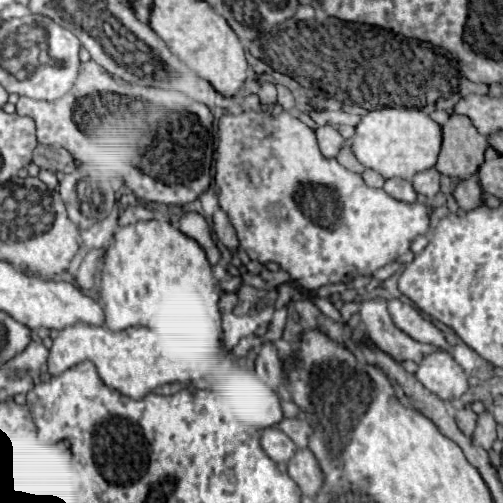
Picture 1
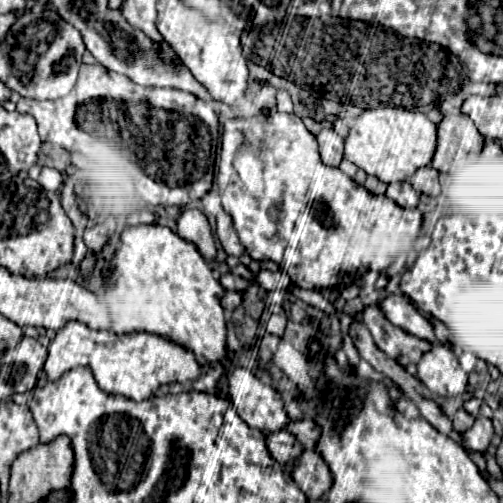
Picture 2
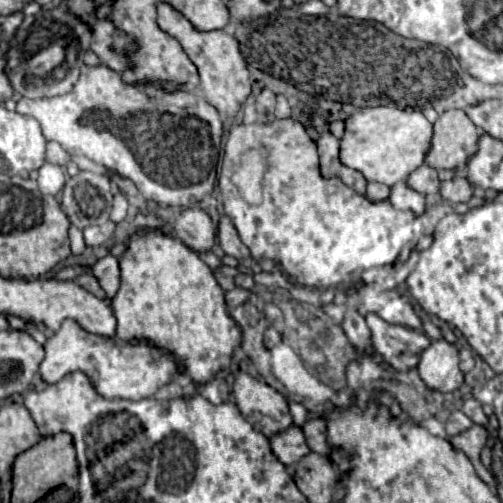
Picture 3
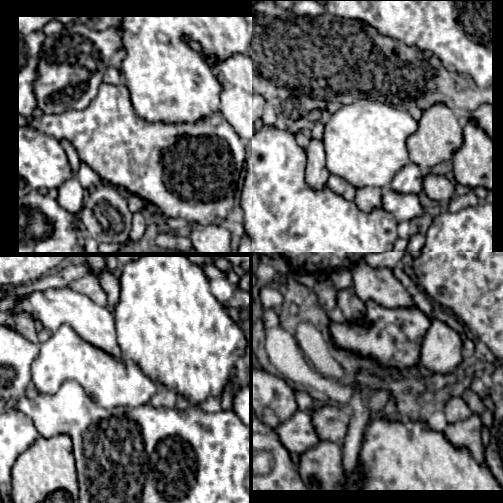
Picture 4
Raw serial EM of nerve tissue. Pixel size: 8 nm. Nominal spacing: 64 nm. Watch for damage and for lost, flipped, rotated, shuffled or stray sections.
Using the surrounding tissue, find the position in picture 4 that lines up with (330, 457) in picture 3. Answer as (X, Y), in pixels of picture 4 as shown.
(331, 443)

